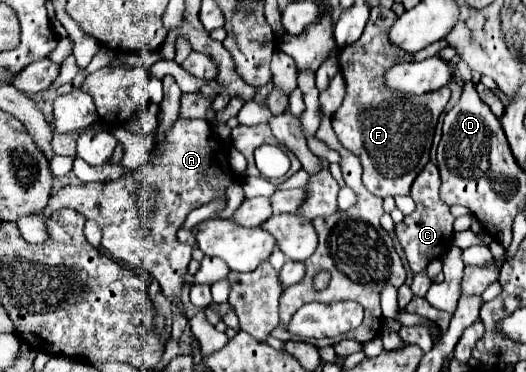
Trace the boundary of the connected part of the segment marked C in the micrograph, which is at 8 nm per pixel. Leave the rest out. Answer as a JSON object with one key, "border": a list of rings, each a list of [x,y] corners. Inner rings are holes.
{"border":[[[428,162],[412,184],[412,198],[416,202],[416,210],[410,216],[404,216],[400,224],[396,224],[396,234],[406,252],[412,272],[422,272],[430,260],[442,256],[442,252],[448,250],[448,246],[452,244],[454,216],[450,214],[450,208],[440,200],[438,190],[440,190],[438,168],[432,162]]]}

